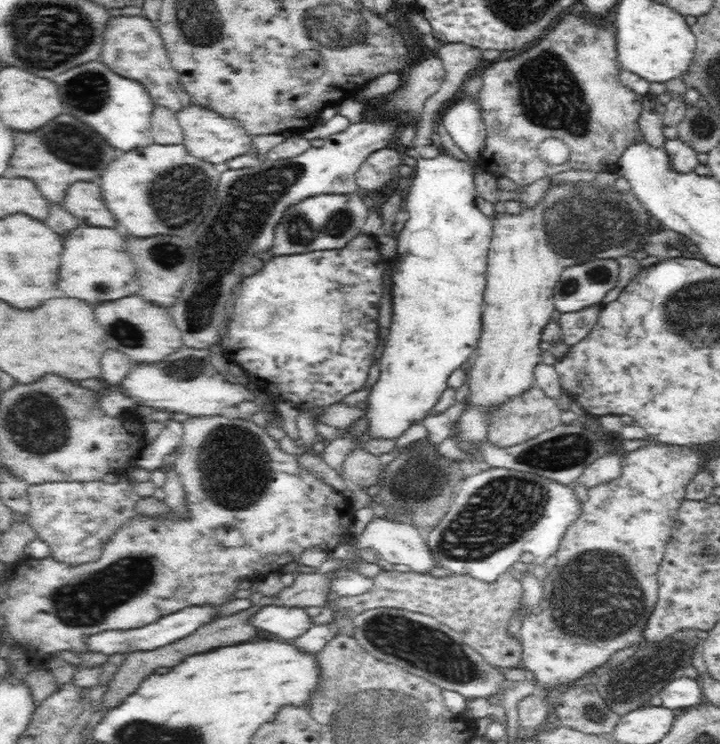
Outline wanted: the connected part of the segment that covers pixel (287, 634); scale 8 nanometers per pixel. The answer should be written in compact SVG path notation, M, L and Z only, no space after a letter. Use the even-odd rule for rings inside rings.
M262 604L246 616L246 625L256 630L276 634L279 638L290 641L302 636L311 626L311 618L301 607L280 604Z

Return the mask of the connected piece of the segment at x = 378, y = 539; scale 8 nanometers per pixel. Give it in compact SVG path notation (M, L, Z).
M374 517L356 537L356 543L353 546L355 552L374 550L381 560L390 564L404 564L417 573L428 573L434 567L432 555L426 547L426 541L422 538L422 532L418 532L416 526L411 523Z

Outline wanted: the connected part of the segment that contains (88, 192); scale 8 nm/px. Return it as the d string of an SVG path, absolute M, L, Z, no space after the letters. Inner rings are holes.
M94 182L72 183L64 198L64 208L88 226L114 228L114 216L104 206L100 188Z

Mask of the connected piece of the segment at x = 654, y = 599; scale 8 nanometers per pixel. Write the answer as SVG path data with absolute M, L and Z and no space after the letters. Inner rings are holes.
M664 444L650 445L635 451L628 451L622 457L622 462L624 463L623 475L614 482L601 484L588 491L588 501L582 505L581 512L576 516L576 520L572 521L566 529L559 547L555 551L556 564L548 570L547 577L542 581L542 602L540 602L532 614L524 618L521 624L522 654L520 654L520 662L518 662L516 667L520 667L520 670L530 672L532 679L536 682L536 686L538 685L540 688L544 688L547 694L558 690L558 688L572 686L572 684L578 683L580 679L594 675L594 672L602 672L606 669L606 666L610 666L609 662L616 654L626 652L626 650L634 651L647 642L645 630L647 629L651 612L654 610L659 599L658 573L661 571L662 563L664 562L666 547L672 536L678 511L683 502L686 501L686 485L701 470L702 461L700 449L696 447L671 448L670 446L664 446Z

